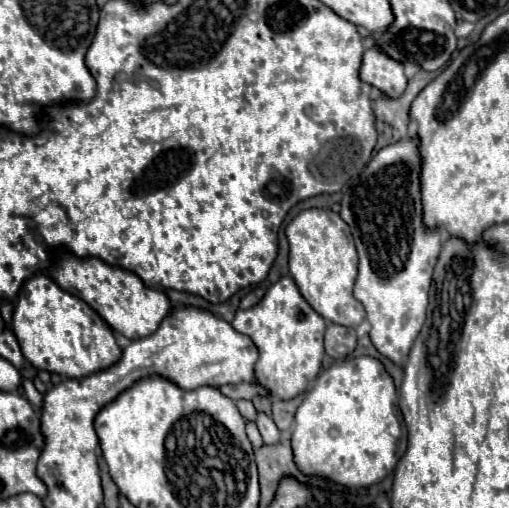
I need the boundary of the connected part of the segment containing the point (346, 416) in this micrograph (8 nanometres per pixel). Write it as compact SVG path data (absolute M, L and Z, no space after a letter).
M354 357L322 371L294 415L290 443L296 467L308 477L332 481L342 487L372 487L390 475L406 449L406 425L398 409L394 383L384 373L380 361L372 357Z

